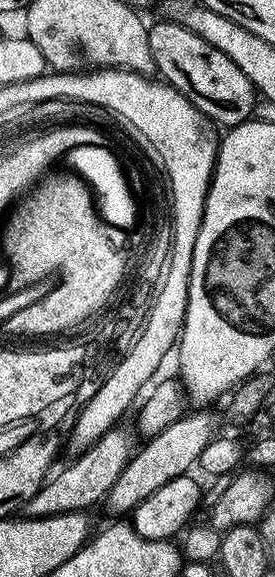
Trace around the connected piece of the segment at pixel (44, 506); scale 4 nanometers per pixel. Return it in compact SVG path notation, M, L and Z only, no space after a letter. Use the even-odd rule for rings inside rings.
M120 422L112 426L108 432L93 446L74 457L68 468L60 467L44 484L29 502L25 502L22 515L29 516L56 516L66 512L82 512L91 510L95 503L106 501L109 490L113 490L113 482L121 478L121 470L130 462L137 451L137 432L127 422ZM59 472L59 473L58 473ZM56 475L56 476L55 476ZM55 476L55 477L54 477Z

